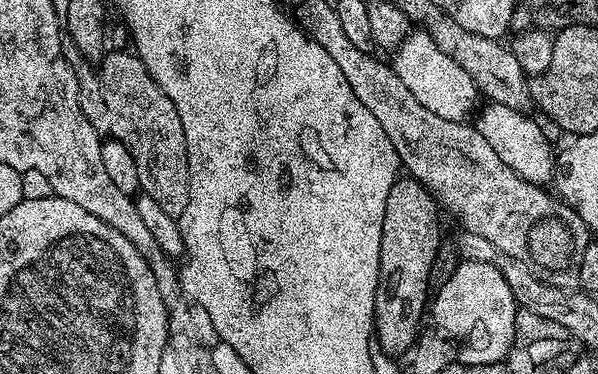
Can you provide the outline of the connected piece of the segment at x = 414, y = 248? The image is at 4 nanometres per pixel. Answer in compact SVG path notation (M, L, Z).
M400 177L394 182L384 205L373 338L384 353L395 357L405 356L413 347L423 326L422 314L428 311L428 296L432 291L430 274L438 259L438 246L442 243L438 215L438 201L425 185L409 177Z

